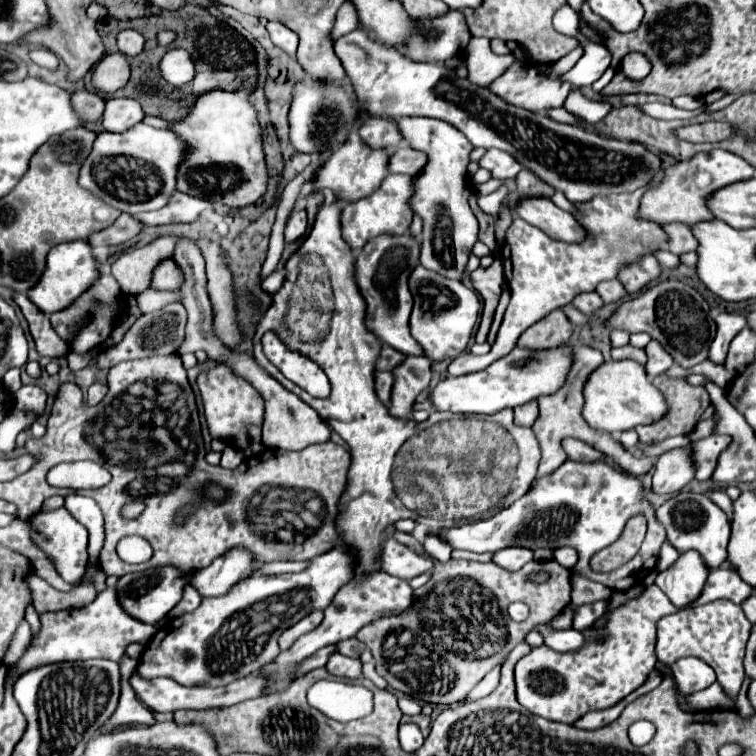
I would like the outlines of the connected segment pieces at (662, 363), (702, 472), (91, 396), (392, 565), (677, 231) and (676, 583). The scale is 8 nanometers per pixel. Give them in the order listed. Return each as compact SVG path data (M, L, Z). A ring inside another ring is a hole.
M650 340L644 350L646 350L646 354L648 354L646 374L648 374L650 378L654 378L654 376L658 376L658 374L664 374L664 372L674 364L672 356L670 356L656 340Z
M708 436L704 440L692 442L694 458L696 458L696 480L710 480L716 466L718 466L718 456L724 452L728 446L730 438L728 436Z
M94 382L94 384L88 388L86 404L88 404L88 406L96 406L96 404L100 404L102 398L106 396L106 392L108 392L108 386L104 386L104 384L100 384L100 382Z
M386 538L382 542L378 560L380 560L380 570L404 580L410 580L414 576L420 576L432 570L432 558L418 556L408 546L398 544L394 538Z
M668 224L664 226L664 232L668 234L668 250L676 256L684 252L696 250L696 238L692 238L690 226L684 224Z
M696 550L682 552L678 560L664 572L656 576L656 586L672 600L676 606L694 602L710 574L702 556Z

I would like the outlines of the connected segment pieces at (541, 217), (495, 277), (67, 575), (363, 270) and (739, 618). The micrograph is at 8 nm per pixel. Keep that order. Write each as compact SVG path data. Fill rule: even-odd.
M528 198L518 202L512 210L514 214L522 216L528 224L540 228L546 236L564 242L584 242L588 238L588 230L568 212L554 206L548 198Z
M496 258L494 264L488 268L476 268L470 274L470 282L472 282L472 288L482 296L482 318L476 332L476 342L482 344L486 342L486 336L494 318L494 310L502 294L502 284L504 284L502 262Z
M62 506L56 510L40 510L30 520L30 538L32 542L50 558L56 572L66 582L78 582L84 574L86 562L88 562L88 530L72 518L72 514Z
M404 234L400 238L374 238L356 254L354 278L362 298L366 300L366 328L382 344L388 344L402 354L424 356L424 348L412 338L408 326L412 310L412 294L408 294L408 274L412 272L412 266L418 266L418 254L420 246L410 234Z
M718 598L714 602L708 602L704 606L680 610L678 614L666 616L658 622L658 642L656 642L656 656L662 664L672 664L678 658L684 656L696 656L708 662L716 676L718 682L722 684L724 692L728 698L736 698L744 680L744 668L742 668L742 658L744 658L744 648L750 636L752 624L744 618L744 612L740 610L738 604L726 598Z

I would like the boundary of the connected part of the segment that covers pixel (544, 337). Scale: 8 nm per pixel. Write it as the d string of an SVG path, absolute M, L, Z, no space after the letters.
M552 310L552 314L544 316L540 322L532 324L518 338L518 346L526 350L552 350L564 344L572 334L572 324L564 316L562 310Z

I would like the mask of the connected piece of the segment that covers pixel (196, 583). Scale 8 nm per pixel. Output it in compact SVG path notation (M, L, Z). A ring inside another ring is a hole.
M234 550L232 554L224 554L224 558L216 558L212 566L196 570L190 578L190 586L194 586L202 598L220 596L232 582L252 576L252 568L252 556L246 550Z

